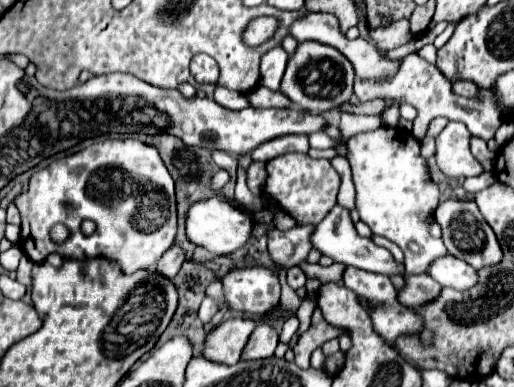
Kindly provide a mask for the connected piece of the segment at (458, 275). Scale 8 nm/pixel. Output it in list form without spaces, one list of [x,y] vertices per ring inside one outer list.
[[[454,256],[436,260],[428,274],[442,286],[456,288],[460,292],[466,292],[478,284],[478,272],[470,264],[464,264],[464,260],[456,260]]]

